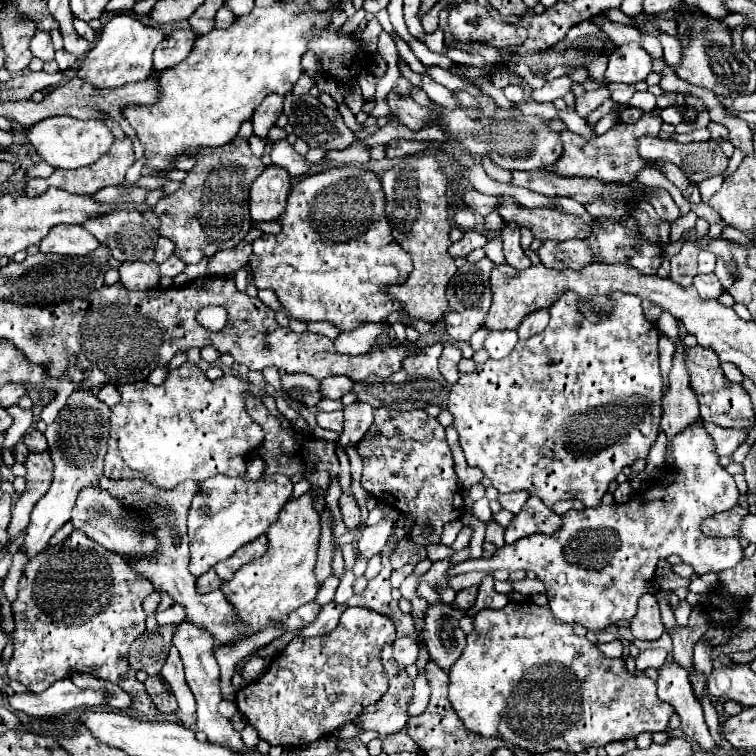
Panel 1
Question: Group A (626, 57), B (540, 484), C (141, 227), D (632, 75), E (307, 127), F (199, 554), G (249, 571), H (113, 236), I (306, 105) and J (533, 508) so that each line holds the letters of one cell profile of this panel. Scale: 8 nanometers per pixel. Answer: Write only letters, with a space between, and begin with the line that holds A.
A D
B
C H
E I
F
G
J

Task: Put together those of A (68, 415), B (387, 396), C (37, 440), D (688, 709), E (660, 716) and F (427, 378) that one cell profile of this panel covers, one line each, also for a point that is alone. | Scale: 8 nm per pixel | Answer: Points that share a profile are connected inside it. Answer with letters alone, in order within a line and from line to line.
A
B F
C
D
E

